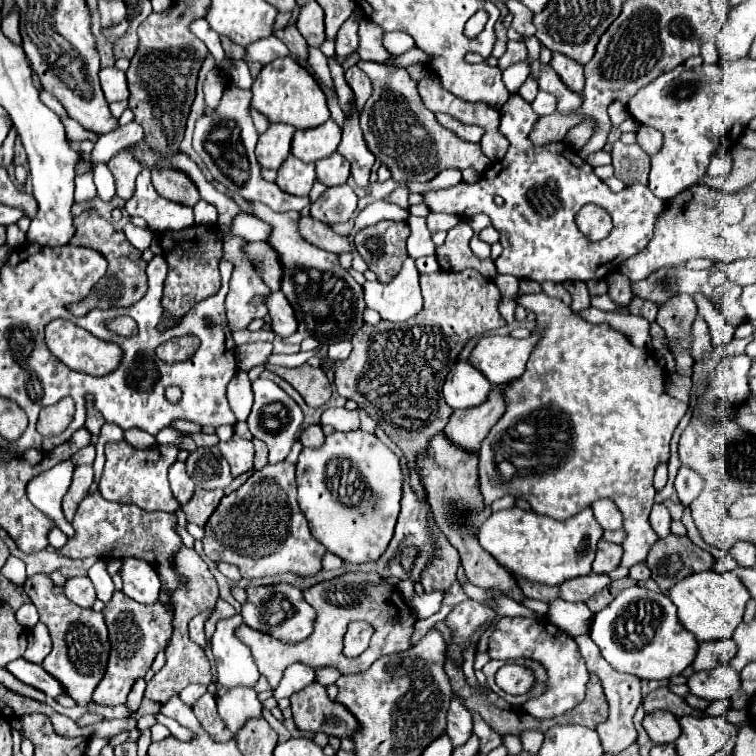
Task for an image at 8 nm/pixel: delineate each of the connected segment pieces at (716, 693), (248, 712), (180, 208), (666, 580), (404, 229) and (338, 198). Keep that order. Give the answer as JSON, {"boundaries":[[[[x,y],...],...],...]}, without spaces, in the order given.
{"boundaries":[[[[720,665],[710,671],[694,673],[688,679],[688,687],[690,693],[708,701],[730,699],[740,689],[740,675],[730,665]]],[[[220,687],[216,693],[216,705],[222,721],[234,735],[246,725],[248,719],[262,717],[262,703],[258,701],[256,691],[250,687]]],[[[146,167],[136,179],[136,191],[126,201],[126,211],[130,217],[142,217],[154,233],[182,231],[194,225],[192,209],[158,195],[150,181],[150,170]]],[[[670,533],[668,537],[658,539],[658,543],[654,543],[646,563],[660,591],[668,591],[680,579],[692,573],[712,569],[714,557],[708,551],[696,547],[688,535],[680,537]]],[[[380,221],[356,235],[356,249],[368,269],[376,273],[380,283],[390,283],[408,257],[406,239],[410,229],[406,221]]],[[[348,185],[326,189],[320,199],[310,205],[310,215],[326,225],[346,223],[356,209],[356,193]]]]}

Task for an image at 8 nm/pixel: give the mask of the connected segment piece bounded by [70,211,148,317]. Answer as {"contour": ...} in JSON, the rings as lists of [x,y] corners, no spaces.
{"contour":[[[84,211],[80,217],[74,217],[74,227],[76,233],[70,239],[70,245],[78,245],[78,247],[90,247],[100,251],[106,261],[108,261],[108,273],[98,281],[98,287],[94,287],[94,291],[86,297],[84,303],[76,303],[70,305],[70,313],[76,317],[82,317],[90,311],[90,307],[100,307],[100,309],[108,309],[108,307],[128,307],[132,303],[136,303],[138,299],[142,299],[142,295],[146,293],[146,261],[142,259],[142,251],[138,251],[124,233],[114,231],[114,227],[102,219],[100,215],[96,215],[94,211]]]}

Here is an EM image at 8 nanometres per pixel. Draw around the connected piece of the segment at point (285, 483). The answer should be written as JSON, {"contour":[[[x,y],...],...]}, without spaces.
{"contour":[[[280,461],[276,465],[266,465],[260,471],[254,471],[250,479],[234,493],[224,495],[218,509],[212,513],[212,517],[206,523],[206,537],[204,537],[204,551],[208,557],[216,561],[226,561],[240,567],[240,573],[244,579],[258,579],[266,575],[280,575],[280,573],[294,573],[300,577],[312,577],[322,571],[322,557],[326,553],[326,547],[318,543],[310,529],[308,521],[302,515],[298,503],[296,503],[296,465],[290,461]]]}

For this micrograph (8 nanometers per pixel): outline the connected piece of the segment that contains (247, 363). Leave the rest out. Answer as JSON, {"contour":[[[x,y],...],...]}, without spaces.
{"contour":[[[256,342],[238,346],[236,349],[238,368],[248,372],[252,367],[266,364],[267,358],[272,353],[272,350],[273,345],[271,342]]]}

